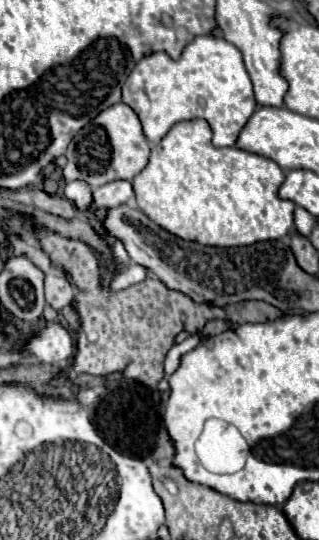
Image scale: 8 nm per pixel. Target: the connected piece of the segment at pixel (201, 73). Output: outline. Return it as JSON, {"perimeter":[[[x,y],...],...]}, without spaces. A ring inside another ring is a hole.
{"perimeter":[[[197,36],[183,50],[179,60],[171,60],[165,52],[155,52],[151,56],[145,56],[143,60],[139,60],[135,70],[129,74],[129,78],[123,84],[121,100],[125,104],[131,104],[131,108],[135,108],[135,112],[143,124],[143,132],[145,132],[147,140],[151,140],[153,144],[161,142],[173,124],[183,122],[183,120],[203,118],[213,128],[213,146],[221,146],[221,148],[235,146],[241,130],[249,122],[251,114],[257,110],[251,78],[243,66],[243,56],[241,56],[239,48],[235,48],[233,44],[229,44],[223,38],[215,38],[215,36]]]}

